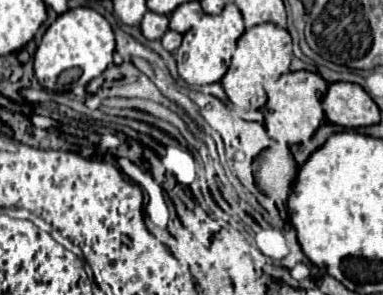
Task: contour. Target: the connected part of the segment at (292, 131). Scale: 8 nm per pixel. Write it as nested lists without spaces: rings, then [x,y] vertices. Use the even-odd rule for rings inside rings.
[[[289,71],[279,77],[279,89],[269,93],[265,103],[265,127],[271,139],[275,141],[293,141],[301,143],[309,139],[323,121],[321,99],[327,91],[327,83],[321,75],[311,71]]]

